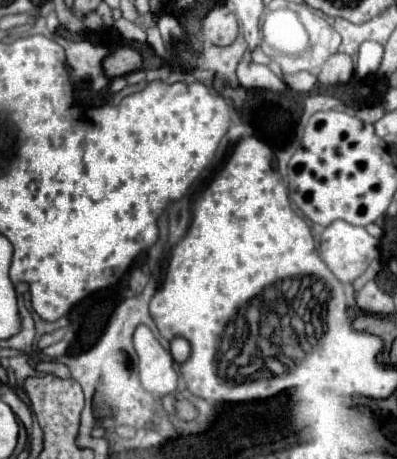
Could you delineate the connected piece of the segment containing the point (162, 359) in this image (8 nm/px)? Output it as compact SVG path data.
M146 325L136 327L134 349L140 359L140 381L144 389L160 397L170 395L178 385L178 377L172 367L172 355L160 345Z

